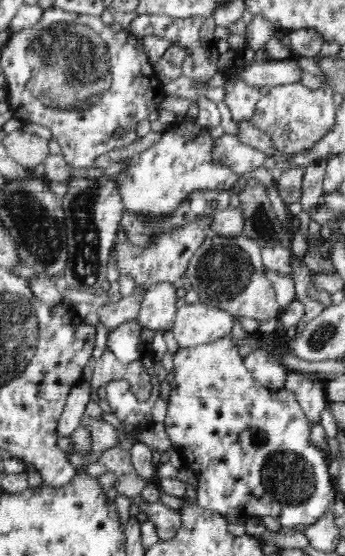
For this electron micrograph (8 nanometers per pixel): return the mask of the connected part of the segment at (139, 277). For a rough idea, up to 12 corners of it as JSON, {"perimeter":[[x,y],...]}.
{"perimeter":[[212,214],[147,246],[116,234],[118,272],[143,288],[184,277]]}

